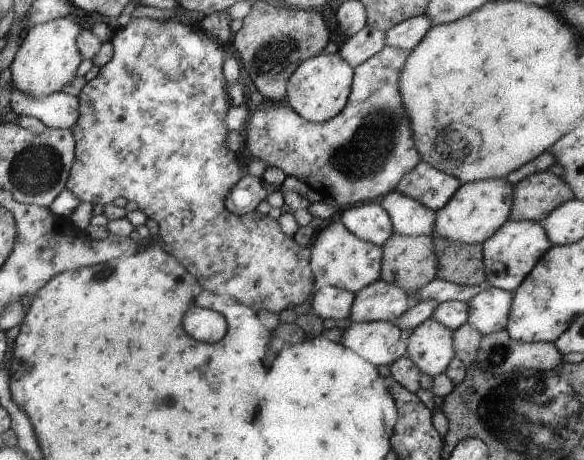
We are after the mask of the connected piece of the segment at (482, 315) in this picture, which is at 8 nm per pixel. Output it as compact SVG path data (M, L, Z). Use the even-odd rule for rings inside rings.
M491 287L469 301L469 323L480 333L493 334L507 329L515 292Z

